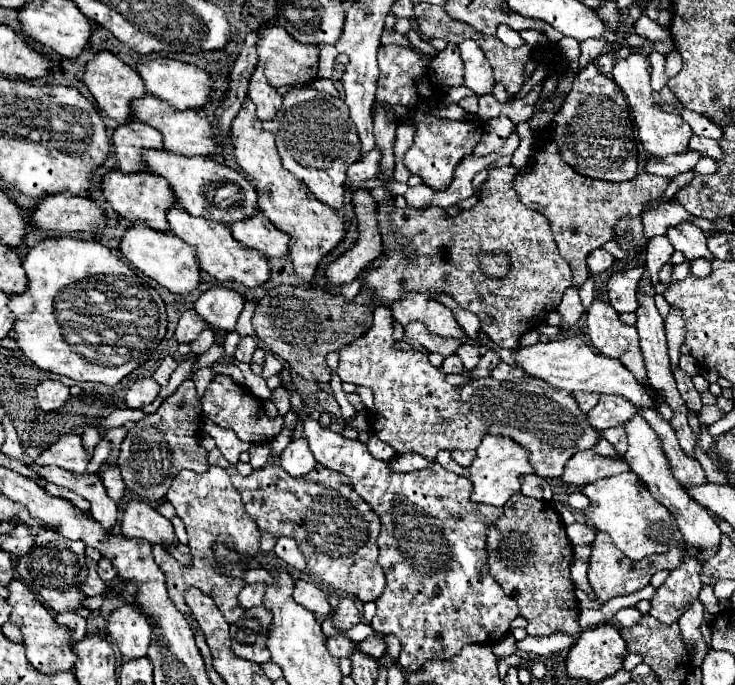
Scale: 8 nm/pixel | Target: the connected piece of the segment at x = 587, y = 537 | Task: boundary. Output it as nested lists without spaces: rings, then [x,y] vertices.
[[[577,520],[577,522],[567,526],[567,536],[569,536],[573,546],[577,546],[577,544],[581,544],[581,546],[583,544],[591,544],[595,534],[597,534],[597,530],[591,528],[585,520]]]

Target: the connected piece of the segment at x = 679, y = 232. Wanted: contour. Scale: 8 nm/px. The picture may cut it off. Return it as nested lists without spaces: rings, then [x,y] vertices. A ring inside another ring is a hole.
[[[681,222],[679,226],[667,228],[667,238],[675,250],[681,250],[685,258],[707,258],[713,260],[713,254],[707,250],[707,236],[701,228],[691,222]]]

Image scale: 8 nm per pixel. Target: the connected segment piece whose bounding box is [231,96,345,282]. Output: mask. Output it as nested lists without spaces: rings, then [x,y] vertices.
[[[245,96],[245,102],[231,124],[231,142],[239,168],[245,172],[247,178],[251,178],[257,184],[255,188],[259,190],[259,210],[279,230],[291,236],[289,258],[293,260],[295,272],[305,282],[309,282],[315,274],[319,260],[341,242],[345,232],[341,218],[333,208],[319,202],[297,176],[283,168],[281,156],[275,148],[275,136],[263,130],[261,120],[255,116],[255,104],[249,100],[249,96]]]

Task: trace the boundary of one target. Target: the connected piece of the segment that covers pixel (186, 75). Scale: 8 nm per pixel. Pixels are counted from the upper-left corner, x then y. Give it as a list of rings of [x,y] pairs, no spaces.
[[[153,58],[153,60],[147,60],[147,62],[139,62],[137,68],[139,76],[143,78],[145,82],[145,90],[171,104],[173,108],[179,108],[179,110],[187,110],[187,108],[201,108],[207,104],[211,92],[213,92],[213,84],[209,80],[209,74],[191,66],[191,64],[185,64],[185,62],[179,62],[179,60],[169,60],[169,58]]]

